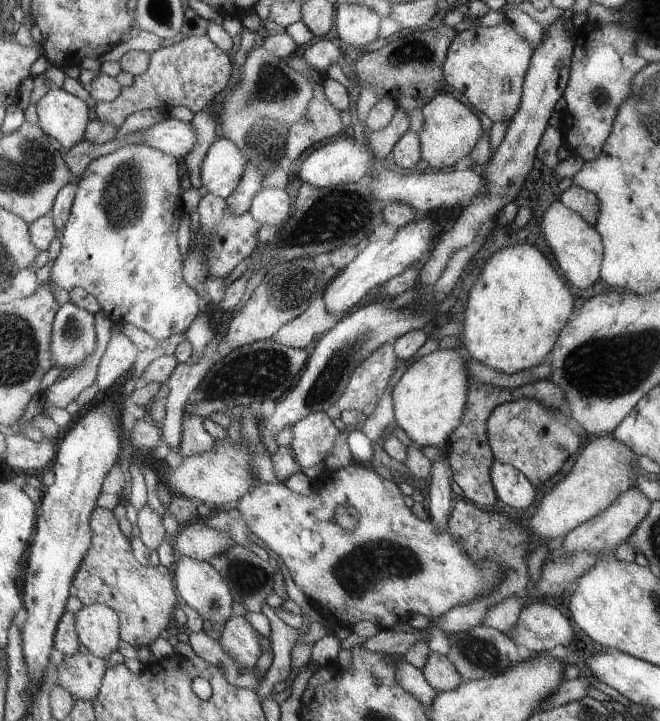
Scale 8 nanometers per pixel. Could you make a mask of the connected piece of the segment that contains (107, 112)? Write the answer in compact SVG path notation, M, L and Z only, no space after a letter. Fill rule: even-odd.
M209 36L185 38L183 42L177 42L173 46L159 48L151 58L151 68L145 74L137 76L131 88L123 88L121 96L115 102L99 102L95 110L97 118L121 128L121 124L131 114L147 108L171 110L175 106L187 106L193 114L197 114L205 110L213 102L213 96L229 84L229 70L229 54L215 46Z

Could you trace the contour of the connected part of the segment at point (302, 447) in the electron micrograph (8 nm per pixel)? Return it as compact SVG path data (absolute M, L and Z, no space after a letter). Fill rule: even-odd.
M325 412L309 414L303 422L293 426L293 448L297 462L303 468L311 468L319 462L323 462L337 442L337 426Z

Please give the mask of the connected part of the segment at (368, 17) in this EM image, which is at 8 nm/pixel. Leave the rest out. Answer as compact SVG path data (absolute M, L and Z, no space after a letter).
M339 4L337 6L337 36L351 46L363 46L377 40L379 16L367 6Z

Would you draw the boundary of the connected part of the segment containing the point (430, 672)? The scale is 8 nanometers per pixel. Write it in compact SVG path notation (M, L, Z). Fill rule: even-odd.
M431 652L427 658L427 664L423 666L423 678L425 682L435 688L437 692L453 692L463 684L461 674L455 670L455 666L449 662L447 656Z

